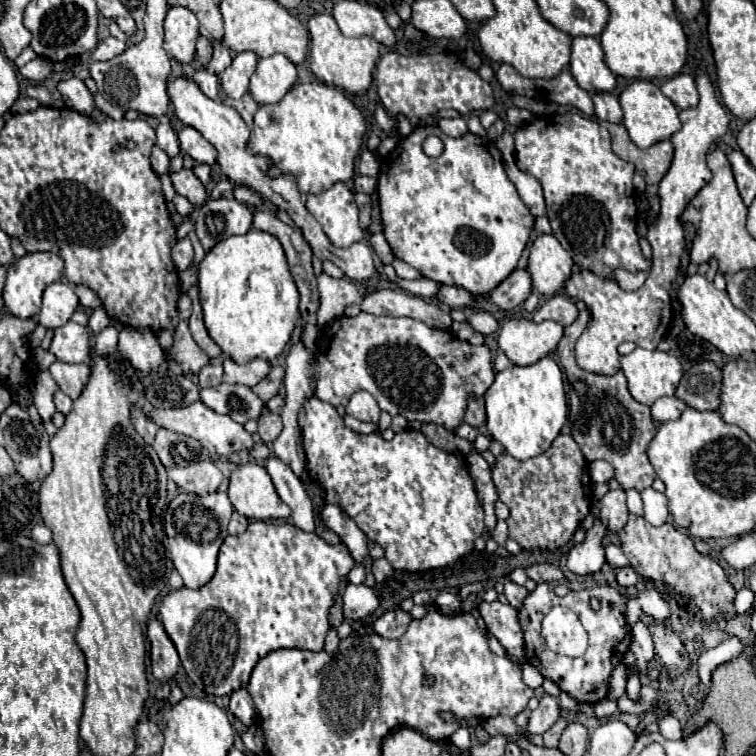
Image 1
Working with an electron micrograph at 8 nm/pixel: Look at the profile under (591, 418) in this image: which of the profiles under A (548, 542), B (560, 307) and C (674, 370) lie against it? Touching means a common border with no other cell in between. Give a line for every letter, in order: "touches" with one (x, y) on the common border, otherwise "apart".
A: touches (579, 447)
B: touches (572, 322)
C: touches (630, 392)

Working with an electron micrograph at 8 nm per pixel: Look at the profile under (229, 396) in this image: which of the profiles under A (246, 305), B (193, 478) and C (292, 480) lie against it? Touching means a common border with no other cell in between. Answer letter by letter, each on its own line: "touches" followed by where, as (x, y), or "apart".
A: apart
B: apart
C: apart

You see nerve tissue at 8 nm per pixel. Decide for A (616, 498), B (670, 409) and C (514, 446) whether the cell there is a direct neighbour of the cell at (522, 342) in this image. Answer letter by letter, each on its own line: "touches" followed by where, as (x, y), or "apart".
A: apart
B: apart
C: touches (533, 362)

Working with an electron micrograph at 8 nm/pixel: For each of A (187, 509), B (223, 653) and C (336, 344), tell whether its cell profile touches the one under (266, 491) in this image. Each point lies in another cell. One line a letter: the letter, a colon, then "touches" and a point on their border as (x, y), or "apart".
A: touches (230, 501)
B: touches (269, 519)
C: apart

